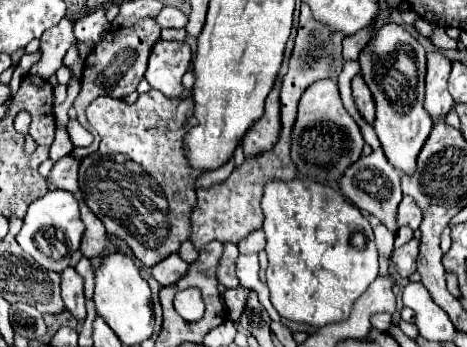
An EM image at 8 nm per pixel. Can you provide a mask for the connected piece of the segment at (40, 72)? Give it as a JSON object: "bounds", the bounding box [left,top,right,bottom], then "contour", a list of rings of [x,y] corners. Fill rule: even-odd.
{"bounds":[30,19,76,79],"contour":[[[62,19],[62,23],[58,23],[50,31],[46,31],[46,35],[42,35],[42,55],[38,63],[32,65],[30,75],[38,75],[42,79],[50,79],[52,75],[56,75],[56,71],[64,65],[64,55],[74,41],[76,37],[72,31],[72,21]]]}

